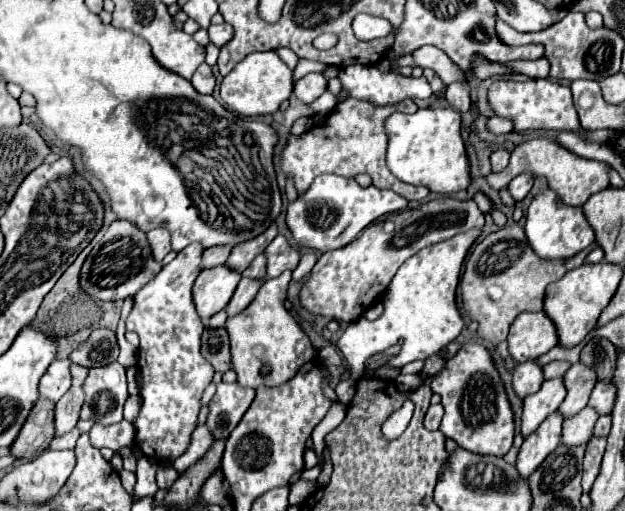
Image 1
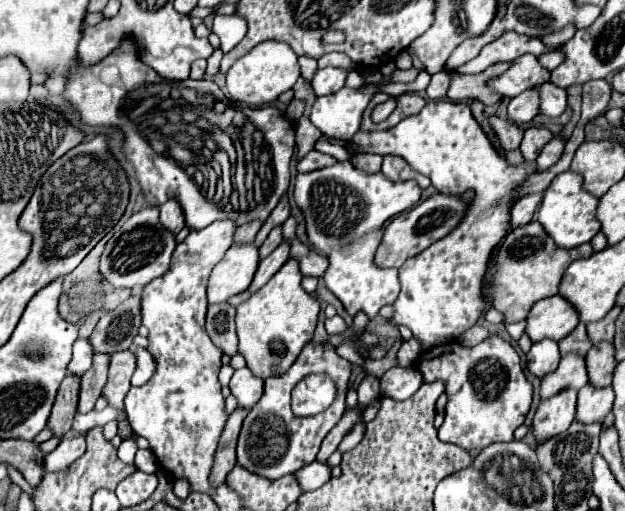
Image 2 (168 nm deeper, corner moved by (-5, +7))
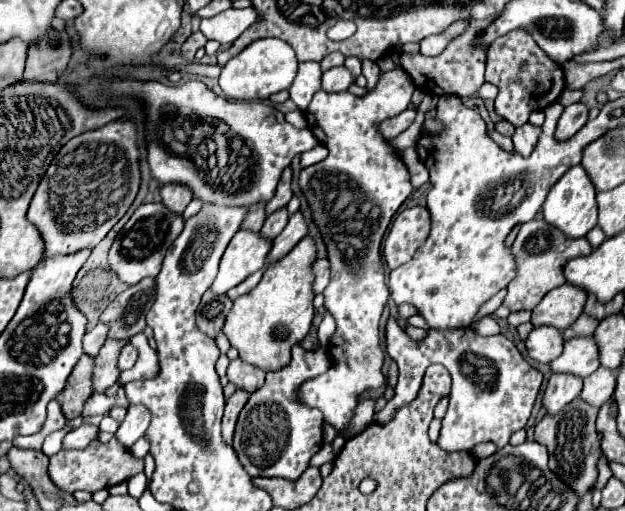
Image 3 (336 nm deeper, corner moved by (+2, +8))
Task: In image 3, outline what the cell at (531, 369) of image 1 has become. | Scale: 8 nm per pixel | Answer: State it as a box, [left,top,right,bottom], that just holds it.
[527,326,563,364]

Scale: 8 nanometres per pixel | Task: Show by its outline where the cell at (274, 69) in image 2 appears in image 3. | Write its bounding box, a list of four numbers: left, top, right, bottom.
[219,38,297,100]

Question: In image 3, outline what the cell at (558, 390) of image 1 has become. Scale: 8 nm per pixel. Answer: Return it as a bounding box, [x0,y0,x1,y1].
[551,336,599,378]

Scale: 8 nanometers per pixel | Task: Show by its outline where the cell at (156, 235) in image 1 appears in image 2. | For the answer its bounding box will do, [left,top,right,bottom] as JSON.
[160,199,184,235]

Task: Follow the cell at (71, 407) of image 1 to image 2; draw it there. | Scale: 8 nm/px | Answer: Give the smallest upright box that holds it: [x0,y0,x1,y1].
[78,353,110,413]

